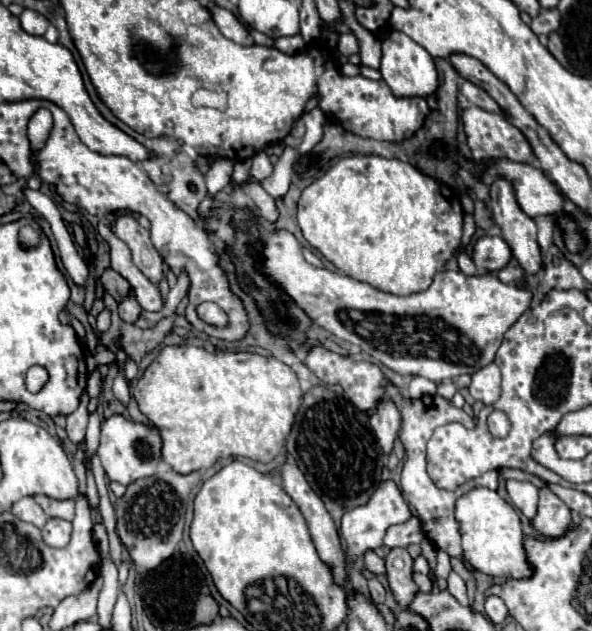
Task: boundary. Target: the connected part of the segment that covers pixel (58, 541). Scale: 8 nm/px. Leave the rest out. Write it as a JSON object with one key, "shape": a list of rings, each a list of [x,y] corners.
{"shape":[[[50,518],[46,522],[46,526],[42,526],[42,538],[48,546],[52,548],[62,548],[70,542],[70,534],[72,534],[72,524],[68,520],[60,520],[60,518]]]}

